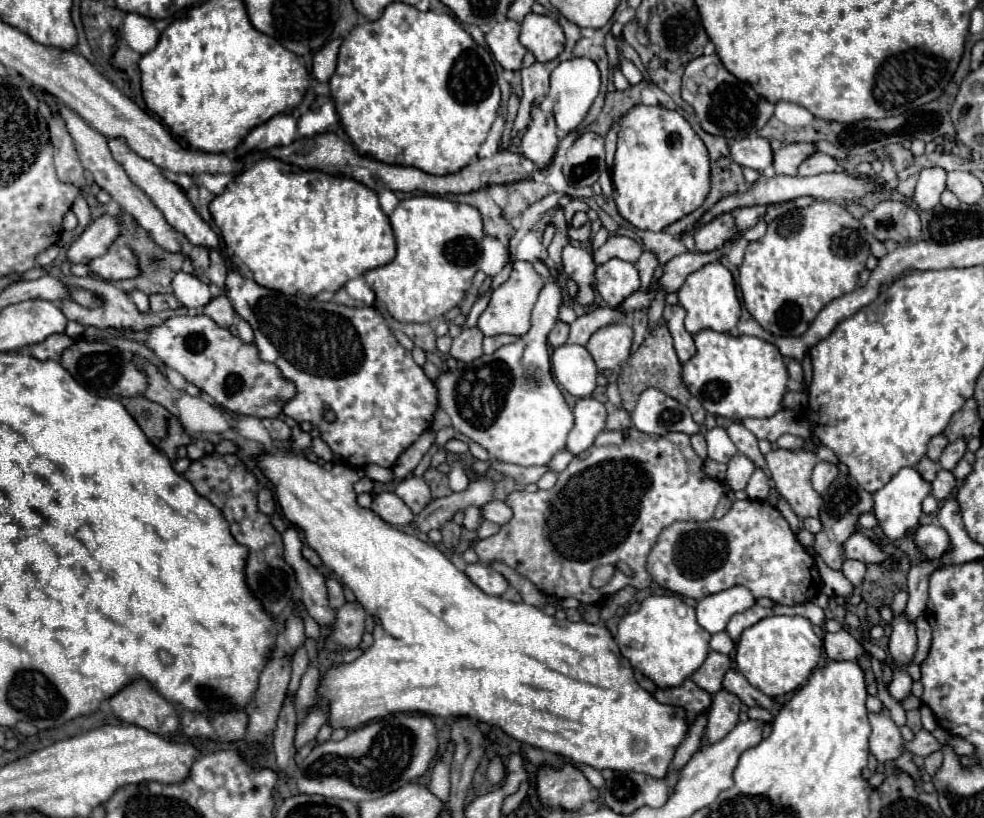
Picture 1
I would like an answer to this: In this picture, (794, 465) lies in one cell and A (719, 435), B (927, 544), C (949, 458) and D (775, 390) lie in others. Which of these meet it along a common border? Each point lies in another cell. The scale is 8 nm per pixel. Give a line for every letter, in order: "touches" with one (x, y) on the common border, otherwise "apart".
A: apart
B: apart
C: apart
D: apart

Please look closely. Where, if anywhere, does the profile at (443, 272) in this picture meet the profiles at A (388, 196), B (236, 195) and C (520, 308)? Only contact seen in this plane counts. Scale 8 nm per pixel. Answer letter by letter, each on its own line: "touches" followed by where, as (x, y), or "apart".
A: touches (395, 208)
B: touches (395, 249)
C: apart

